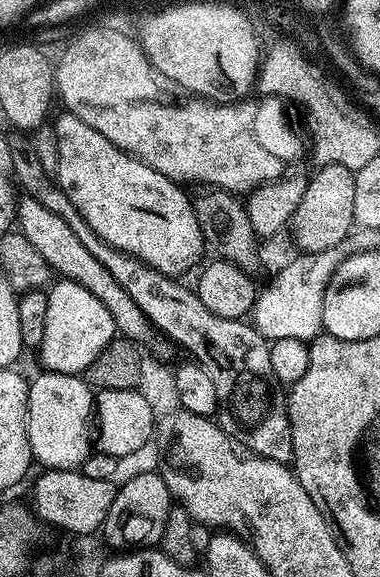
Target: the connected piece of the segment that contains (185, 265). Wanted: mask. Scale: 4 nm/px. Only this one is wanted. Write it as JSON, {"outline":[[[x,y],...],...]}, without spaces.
{"outline":[[[65,111],[62,114],[55,122],[59,151],[59,167],[55,180],[67,199],[75,203],[75,211],[79,211],[79,215],[83,215],[87,223],[91,223],[91,231],[95,231],[95,235],[99,235],[118,251],[129,253],[165,274],[180,275],[179,273],[187,272],[196,263],[201,249],[203,250],[203,238],[195,219],[190,194],[185,194],[178,182],[170,181],[130,153],[124,153],[122,149],[115,147],[111,139],[87,127],[87,123],[83,123],[73,113]]]}

